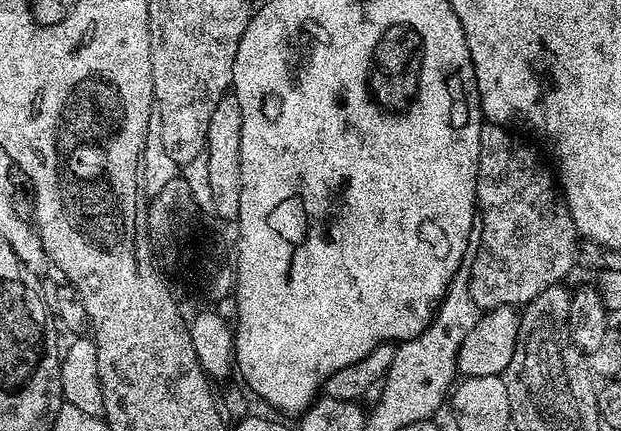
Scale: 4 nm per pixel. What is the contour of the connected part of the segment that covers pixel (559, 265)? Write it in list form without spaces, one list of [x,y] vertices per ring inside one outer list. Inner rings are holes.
[[[482,122],[479,133],[479,169],[477,170],[477,215],[479,238],[471,255],[471,301],[482,312],[497,306],[520,308],[530,303],[543,289],[558,286],[574,271],[569,268],[573,260],[575,221],[571,217],[565,197],[559,190],[554,172],[541,164],[541,159],[525,143],[508,135],[500,123]]]

